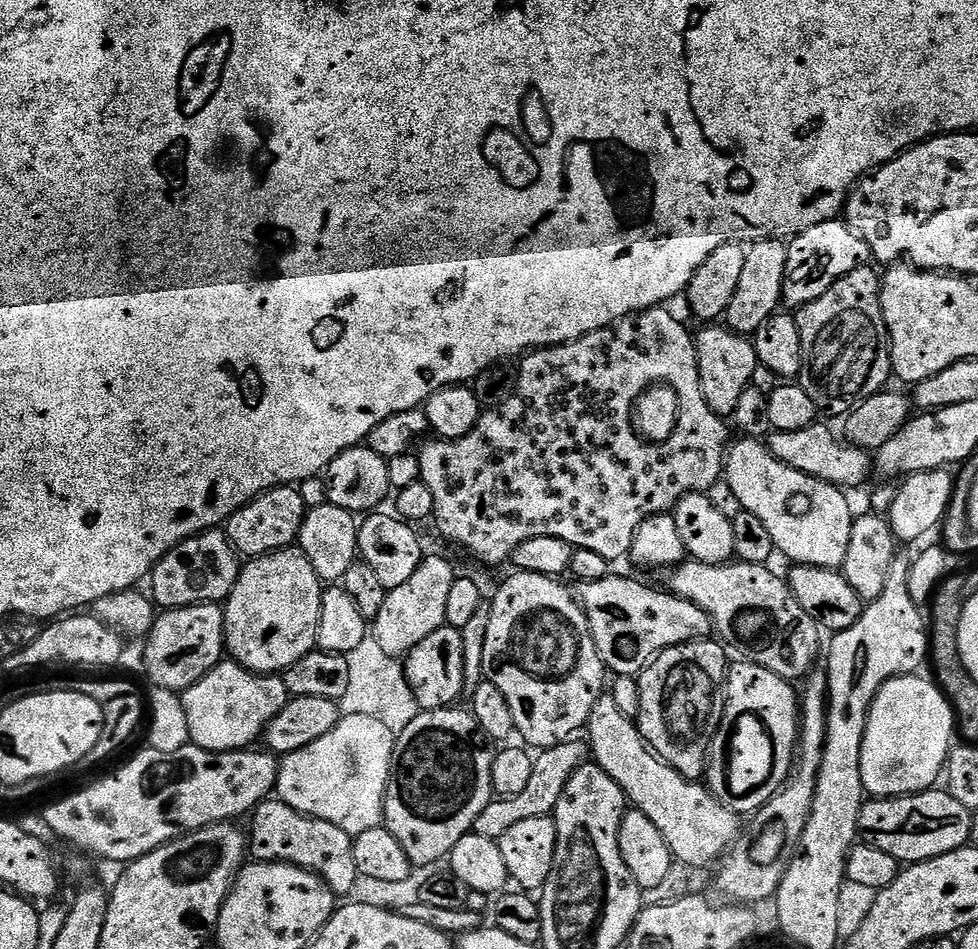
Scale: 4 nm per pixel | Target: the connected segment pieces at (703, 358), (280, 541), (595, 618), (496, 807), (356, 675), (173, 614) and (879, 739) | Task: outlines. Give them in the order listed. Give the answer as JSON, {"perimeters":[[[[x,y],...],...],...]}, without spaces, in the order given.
{"perimeters":[[[[704,326],[700,333],[695,333],[698,374],[706,406],[710,406],[710,410],[714,410],[714,414],[721,418],[728,418],[731,417],[734,406],[738,406],[742,390],[751,385],[758,361],[755,343],[747,335],[733,332],[727,326],[716,327],[720,326]]],[[[299,487],[272,488],[242,506],[226,521],[228,540],[244,558],[266,556],[283,548],[291,548],[299,541],[305,506]]],[[[609,574],[601,580],[583,581],[579,587],[578,599],[590,622],[590,634],[594,638],[594,646],[598,646],[598,654],[605,669],[616,676],[639,677],[645,665],[659,652],[691,640],[707,640],[713,635],[714,625],[710,614],[693,600],[676,596],[671,590],[659,592],[658,589],[651,588],[640,580],[631,580],[628,576],[616,576],[616,574]]],[[[580,738],[565,740],[558,746],[543,749],[532,761],[534,774],[530,774],[530,783],[527,784],[526,790],[522,790],[522,794],[493,798],[486,810],[478,814],[472,832],[482,838],[499,841],[500,836],[506,834],[506,830],[510,830],[510,826],[516,825],[517,822],[523,822],[526,818],[552,816],[558,806],[558,798],[562,798],[566,790],[566,782],[570,782],[570,778],[584,765],[589,756],[589,745]]],[[[371,634],[356,649],[350,650],[347,658],[350,662],[350,686],[342,701],[343,711],[347,714],[370,714],[370,718],[378,718],[378,722],[390,726],[390,730],[397,734],[406,730],[422,709],[408,685],[403,663],[386,654]]],[[[205,602],[161,611],[148,631],[146,643],[144,668],[153,680],[151,683],[177,694],[183,693],[225,659],[223,607],[216,602]]],[[[909,674],[906,676],[895,676],[895,678],[893,678],[893,680],[888,680],[880,687],[880,692],[876,696],[875,702],[872,703],[872,709],[869,710],[869,712],[868,712],[868,725],[866,726],[866,734],[864,735],[864,741],[862,742],[862,758],[860,759],[860,769],[862,770],[862,782],[864,783],[865,793],[867,793],[867,795],[869,797],[883,798],[885,796],[912,796],[916,792],[927,792],[927,791],[929,791],[929,789],[931,789],[933,787],[933,785],[935,785],[932,783],[934,783],[935,780],[939,778],[939,776],[941,778],[942,773],[945,771],[947,762],[949,760],[949,752],[954,747],[954,740],[952,740],[952,732],[953,732],[953,736],[954,736],[954,729],[957,727],[958,721],[953,713],[951,704],[949,704],[949,702],[948,702],[947,696],[944,695],[943,691],[941,691],[941,689],[939,687],[937,687],[937,685],[935,683],[933,683],[933,681],[931,679],[929,679],[929,680],[930,681],[923,680],[923,678],[920,677],[920,674]]]]}

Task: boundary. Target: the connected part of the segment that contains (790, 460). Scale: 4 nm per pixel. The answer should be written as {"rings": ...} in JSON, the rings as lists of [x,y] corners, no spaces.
{"rings":[[[817,422],[806,426],[806,430],[773,431],[767,437],[766,443],[768,451],[774,453],[777,460],[794,470],[834,484],[841,490],[856,488],[867,478],[868,471],[873,471],[873,461],[865,449],[837,436],[823,422]]]}

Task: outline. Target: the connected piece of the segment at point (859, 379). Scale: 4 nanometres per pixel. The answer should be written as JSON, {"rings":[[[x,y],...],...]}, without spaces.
{"rings":[[[858,266],[850,270],[822,298],[803,305],[799,309],[796,324],[800,327],[804,361],[800,367],[798,383],[801,388],[814,398],[817,409],[828,412],[841,412],[847,414],[856,407],[860,401],[870,398],[875,392],[881,391],[884,384],[893,375],[892,350],[888,343],[888,328],[884,324],[884,315],[880,309],[880,281],[872,266]]]}

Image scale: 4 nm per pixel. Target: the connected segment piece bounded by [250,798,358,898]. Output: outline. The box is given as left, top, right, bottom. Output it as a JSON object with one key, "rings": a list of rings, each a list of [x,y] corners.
{"rings":[[[269,798],[257,804],[250,813],[251,820],[250,856],[253,861],[296,864],[315,872],[340,898],[347,897],[344,895],[355,886],[358,873],[352,849],[353,837],[348,836],[346,830],[338,830],[338,826],[330,822],[294,810],[279,798]]]}

